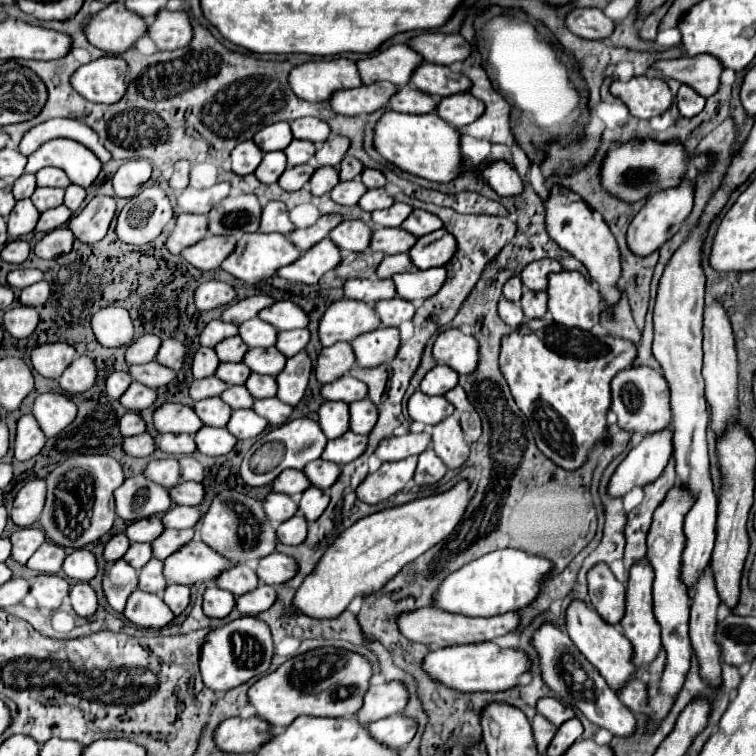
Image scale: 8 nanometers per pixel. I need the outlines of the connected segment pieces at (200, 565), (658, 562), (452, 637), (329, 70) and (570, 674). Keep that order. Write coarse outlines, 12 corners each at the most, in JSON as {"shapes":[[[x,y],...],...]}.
{"shapes":[[[200,539],[164,561],[168,583],[216,581],[234,567]],[[676,483],[658,505],[646,559],[668,653],[654,731],[690,669],[690,597],[680,581],[684,515],[694,493]],[[426,607],[400,615],[406,639],[432,649],[494,641],[516,611],[468,617]],[[352,59],[308,61],[290,73],[306,101],[360,85]],[[558,625],[534,633],[546,685],[594,725],[634,735],[634,713]]]}

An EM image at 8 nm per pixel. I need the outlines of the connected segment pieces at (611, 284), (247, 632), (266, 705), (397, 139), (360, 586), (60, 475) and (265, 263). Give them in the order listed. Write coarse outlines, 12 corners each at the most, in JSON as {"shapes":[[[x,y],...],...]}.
{"shapes":[[[566,187],[544,201],[548,235],[620,301],[620,249],[602,215]],[[238,617],[206,635],[206,687],[230,691],[264,675],[274,657],[270,627]],[[320,647],[256,681],[258,717],[352,717],[372,663]],[[384,113],[374,145],[402,171],[450,183],[460,131],[434,113]],[[468,481],[382,509],[330,545],[294,597],[338,617],[454,531]],[[76,455],[48,477],[40,525],[66,549],[114,523],[118,461]],[[242,235],[222,269],[244,283],[300,257],[284,235]]]}

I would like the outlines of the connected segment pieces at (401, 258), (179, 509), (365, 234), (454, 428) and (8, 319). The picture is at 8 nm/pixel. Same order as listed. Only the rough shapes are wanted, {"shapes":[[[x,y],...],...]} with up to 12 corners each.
{"shapes":[[[408,253],[388,255],[376,275],[388,279],[396,273],[412,271]],[[176,505],[162,515],[166,529],[192,529],[196,507]],[[342,221],[330,239],[346,253],[370,247],[372,227],[364,221]],[[458,413],[434,427],[432,449],[450,469],[466,463]],[[14,307],[4,315],[12,337],[30,337],[40,317],[34,307]]]}

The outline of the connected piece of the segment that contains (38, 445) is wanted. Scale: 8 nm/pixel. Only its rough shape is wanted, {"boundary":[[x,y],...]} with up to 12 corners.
{"boundary":[[34,419],[18,421],[14,455],[28,461],[42,451],[46,437]]}

